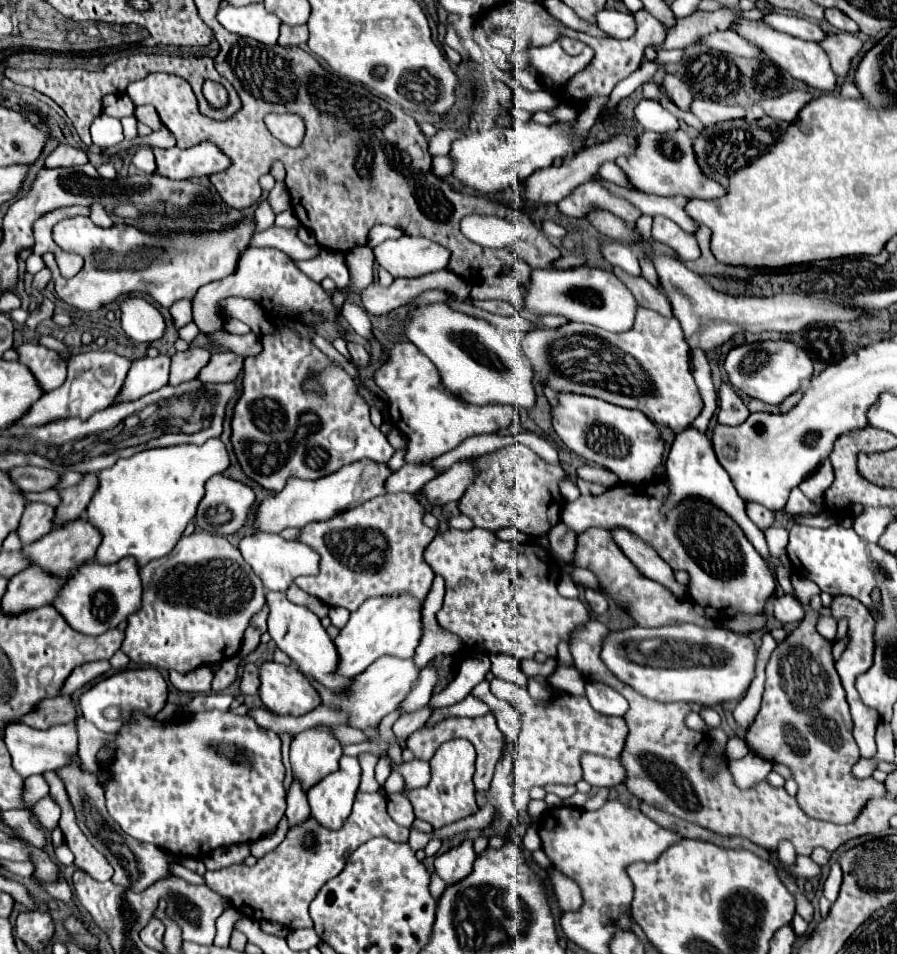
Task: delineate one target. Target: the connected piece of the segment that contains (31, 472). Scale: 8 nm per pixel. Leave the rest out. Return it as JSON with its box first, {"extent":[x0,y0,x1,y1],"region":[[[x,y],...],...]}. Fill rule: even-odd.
{"extent":[7,465,59,491],"region":[[[25,465],[25,467],[15,467],[15,469],[9,469],[7,471],[9,479],[23,491],[47,491],[51,489],[59,475],[57,473],[51,473],[49,469],[39,469],[39,467],[31,467],[31,465]]]}

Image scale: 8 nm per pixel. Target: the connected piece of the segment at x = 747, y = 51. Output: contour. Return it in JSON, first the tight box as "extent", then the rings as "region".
{"extent":[701,29,761,57],"region":[[[729,29],[701,37],[701,45],[707,45],[713,51],[731,53],[731,55],[739,55],[739,57],[761,57],[761,51],[755,45],[745,41],[741,35],[731,33]]]}

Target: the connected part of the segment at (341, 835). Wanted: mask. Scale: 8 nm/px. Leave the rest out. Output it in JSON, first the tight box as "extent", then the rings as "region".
{"extent":[205,791,409,929],"region":[[[359,791],[353,803],[353,811],[343,821],[341,829],[331,831],[309,817],[307,821],[289,827],[285,841],[275,851],[261,857],[253,867],[241,863],[219,871],[207,871],[205,883],[209,889],[231,901],[231,907],[235,907],[245,917],[251,917],[255,921],[279,921],[289,929],[313,927],[313,921],[309,917],[309,903],[329,879],[337,877],[343,871],[351,851],[373,837],[407,841],[409,829],[397,825],[391,819],[387,813],[385,797],[379,793]]]}

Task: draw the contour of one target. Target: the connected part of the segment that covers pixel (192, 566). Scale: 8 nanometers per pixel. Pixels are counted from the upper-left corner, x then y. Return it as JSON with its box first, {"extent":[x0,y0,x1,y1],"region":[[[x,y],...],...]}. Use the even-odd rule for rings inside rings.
{"extent":[121,531,265,673],"region":[[[195,531],[189,537],[181,537],[175,549],[163,557],[141,567],[143,581],[143,605],[133,617],[127,619],[125,641],[121,651],[139,665],[151,665],[155,669],[175,669],[189,673],[203,665],[221,663],[239,653],[243,633],[255,613],[265,605],[265,589],[261,579],[243,561],[239,549],[235,549],[225,537],[207,531]]]}

